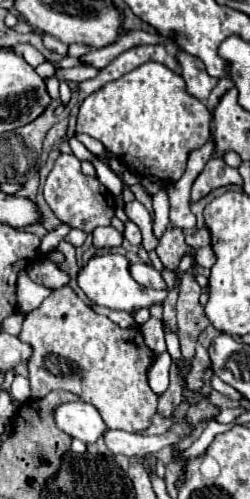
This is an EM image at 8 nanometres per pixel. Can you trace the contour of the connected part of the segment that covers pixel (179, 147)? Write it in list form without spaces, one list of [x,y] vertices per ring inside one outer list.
[[[150,61],[88,95],[80,105],[76,133],[86,133],[102,141],[128,169],[138,171],[140,175],[156,175],[166,183],[176,183],[186,169],[188,155],[210,139],[210,119],[212,117],[208,117],[206,105],[186,93],[186,85],[180,75],[176,75],[162,63]]]

